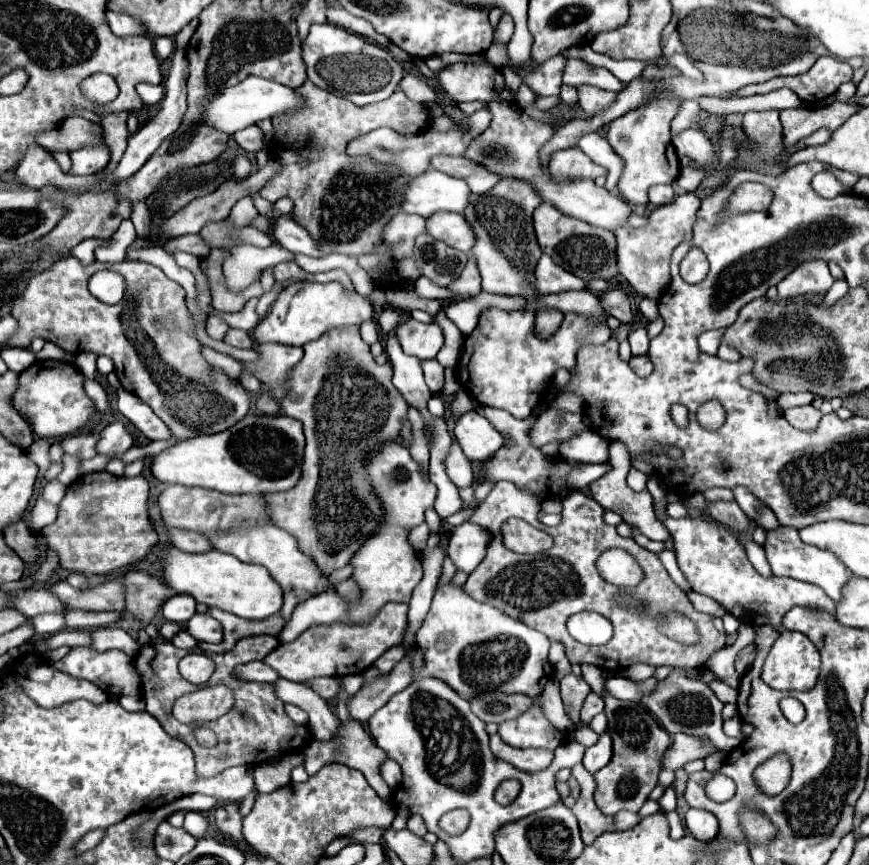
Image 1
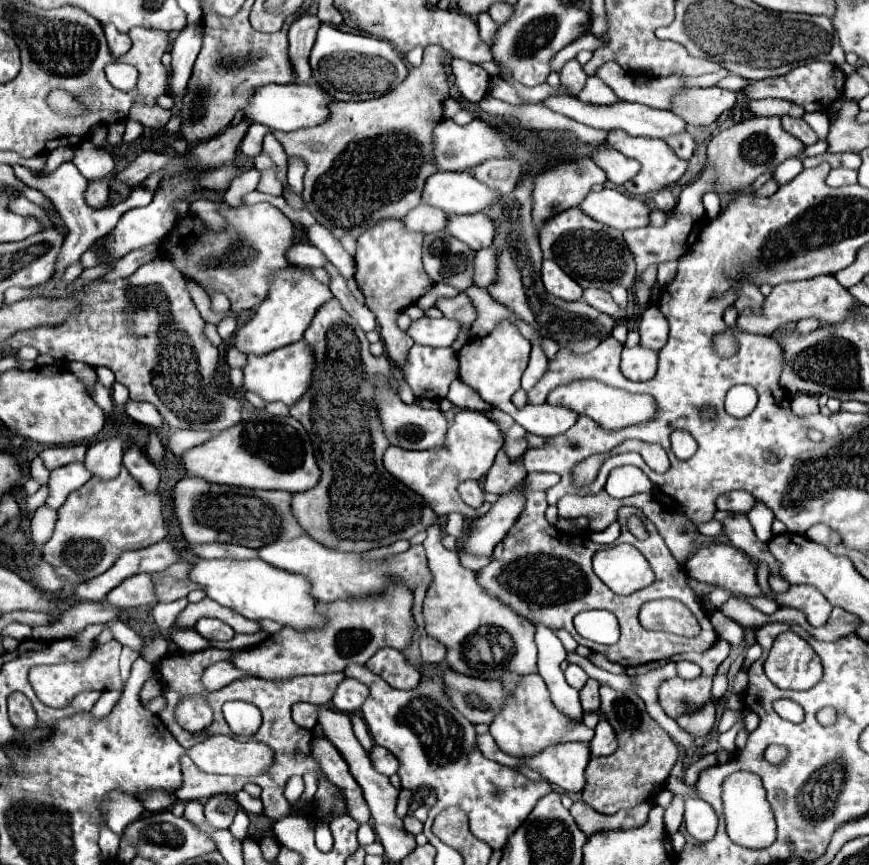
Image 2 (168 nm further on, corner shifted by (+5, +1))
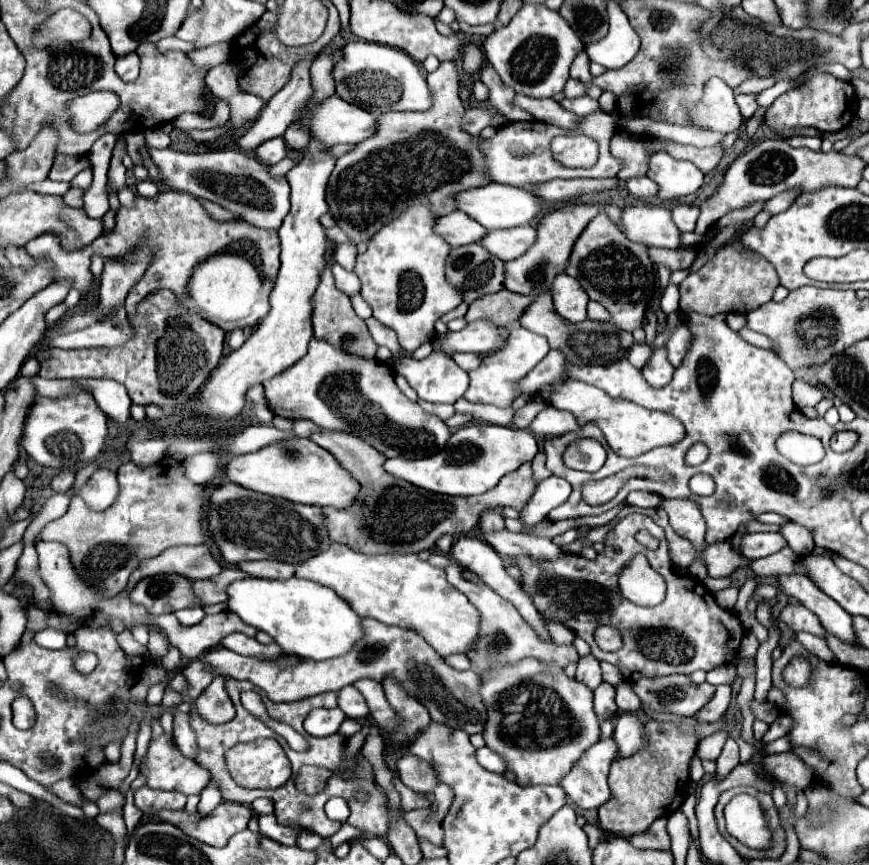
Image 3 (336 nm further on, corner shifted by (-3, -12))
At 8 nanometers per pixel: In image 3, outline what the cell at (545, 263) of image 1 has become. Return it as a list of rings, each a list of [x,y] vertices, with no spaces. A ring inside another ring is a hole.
[[[558,274],[552,284],[552,300],[556,312],[570,320],[570,322],[582,322],[586,320],[586,304],[588,296],[584,290],[580,290],[580,284],[576,278],[568,274]]]

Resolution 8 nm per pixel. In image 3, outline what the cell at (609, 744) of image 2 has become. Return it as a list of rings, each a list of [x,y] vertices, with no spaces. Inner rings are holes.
[[[622,714],[616,720],[616,730],[612,740],[618,746],[618,758],[628,758],[642,746],[642,722],[634,714]]]

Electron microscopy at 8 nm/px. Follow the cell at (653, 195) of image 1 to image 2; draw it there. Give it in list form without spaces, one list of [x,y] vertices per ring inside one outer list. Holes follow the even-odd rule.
[[[666,187],[666,189],[662,189],[662,191],[658,191],[658,193],[654,195],[654,203],[656,203],[656,207],[658,207],[660,211],[672,213],[674,207],[676,207],[676,197],[674,197],[672,191]]]

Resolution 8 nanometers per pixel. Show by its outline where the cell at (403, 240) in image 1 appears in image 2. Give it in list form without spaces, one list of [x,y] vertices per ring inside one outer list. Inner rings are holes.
[[[418,205],[416,209],[412,209],[406,217],[404,223],[410,231],[420,231],[420,233],[436,233],[442,231],[444,225],[448,223],[448,213],[444,213],[442,209],[436,209],[432,205]]]

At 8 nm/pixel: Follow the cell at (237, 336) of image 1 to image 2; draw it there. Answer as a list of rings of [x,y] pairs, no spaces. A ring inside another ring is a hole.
[[[230,347],[230,351],[228,351],[228,355],[226,355],[226,363],[230,365],[230,367],[244,367],[246,365],[246,355],[244,353],[240,353],[236,347]]]

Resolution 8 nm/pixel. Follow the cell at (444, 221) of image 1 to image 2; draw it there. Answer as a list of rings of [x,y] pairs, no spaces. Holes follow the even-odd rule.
[[[486,213],[452,215],[448,219],[446,231],[478,251],[492,245],[494,235],[496,235],[496,225]]]

